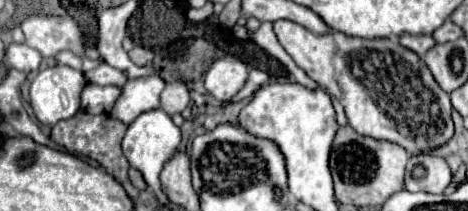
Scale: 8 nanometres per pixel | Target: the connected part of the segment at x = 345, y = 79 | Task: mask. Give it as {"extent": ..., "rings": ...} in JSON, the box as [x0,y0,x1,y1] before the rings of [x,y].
{"extent":[273,21,451,155],"rings":[[[275,21],[273,27],[295,63],[341,101],[357,133],[399,143],[413,155],[451,139],[449,95],[435,83],[421,57],[401,47],[397,39],[359,39],[339,31],[317,35],[293,21]]]}

